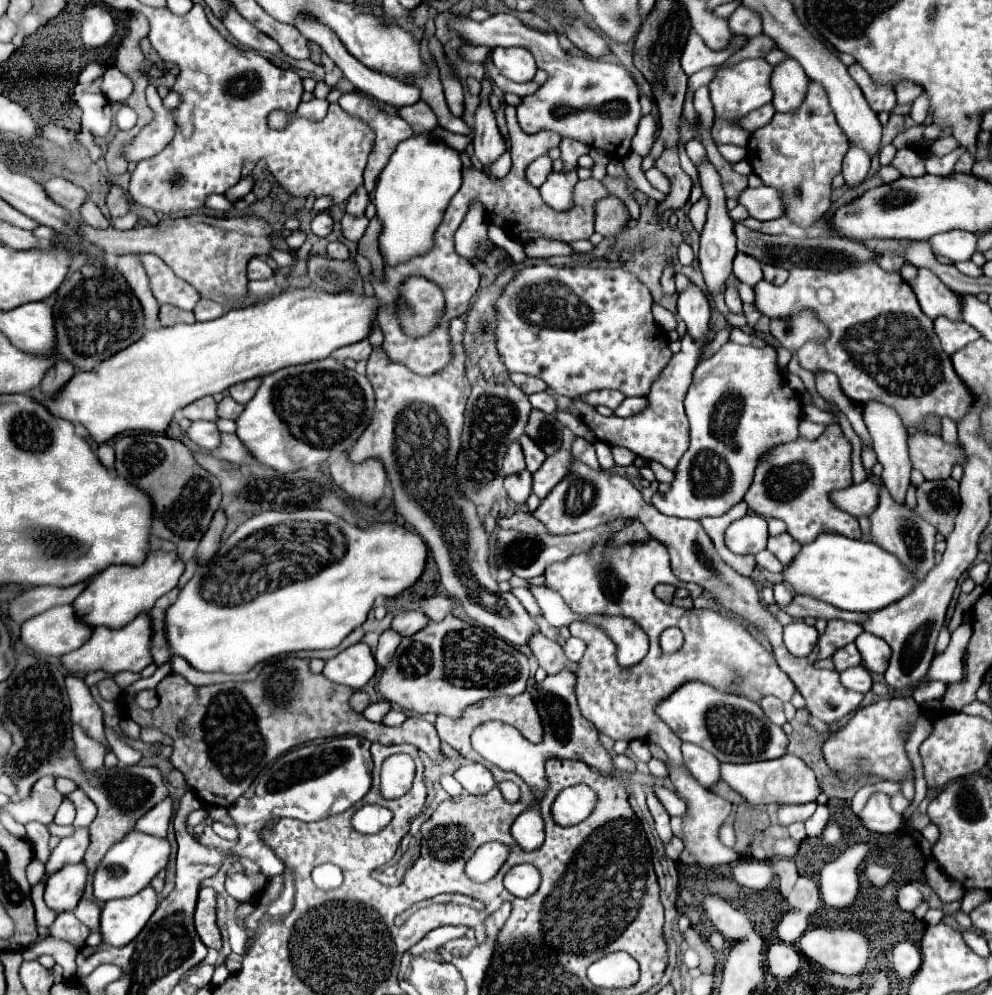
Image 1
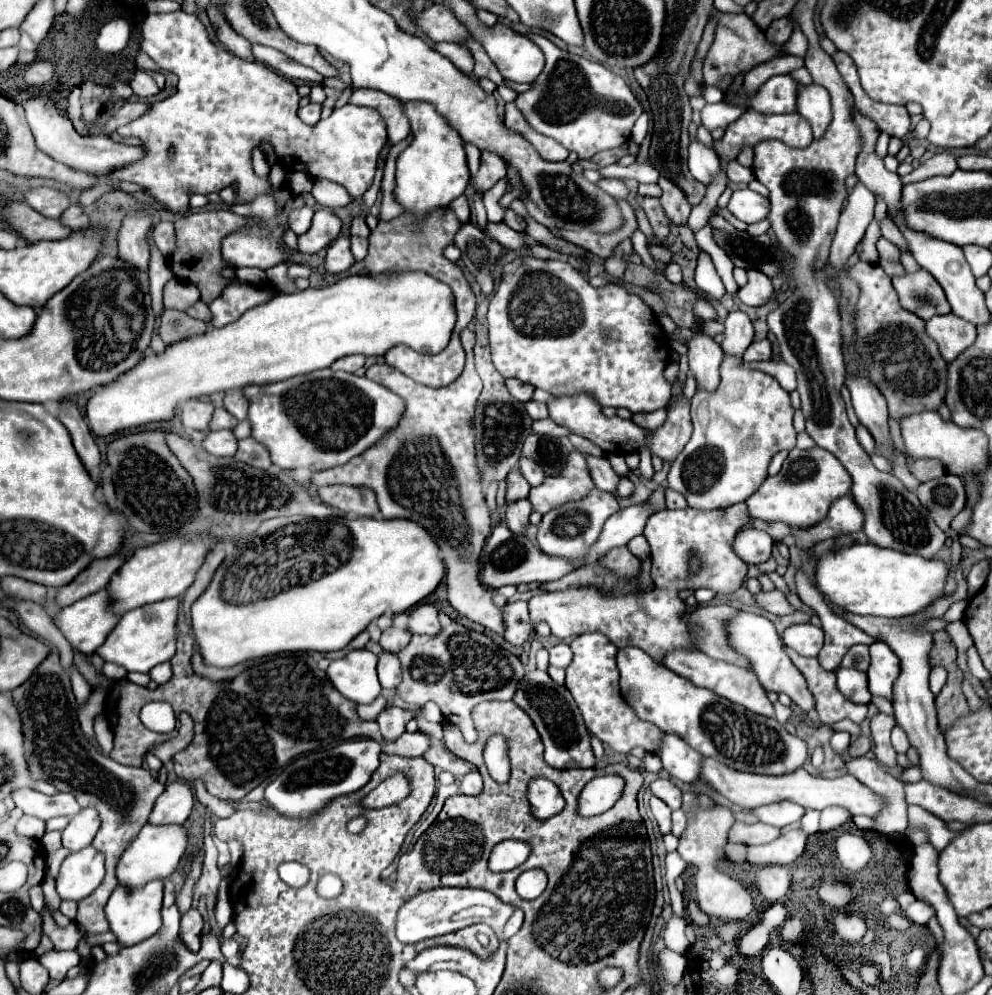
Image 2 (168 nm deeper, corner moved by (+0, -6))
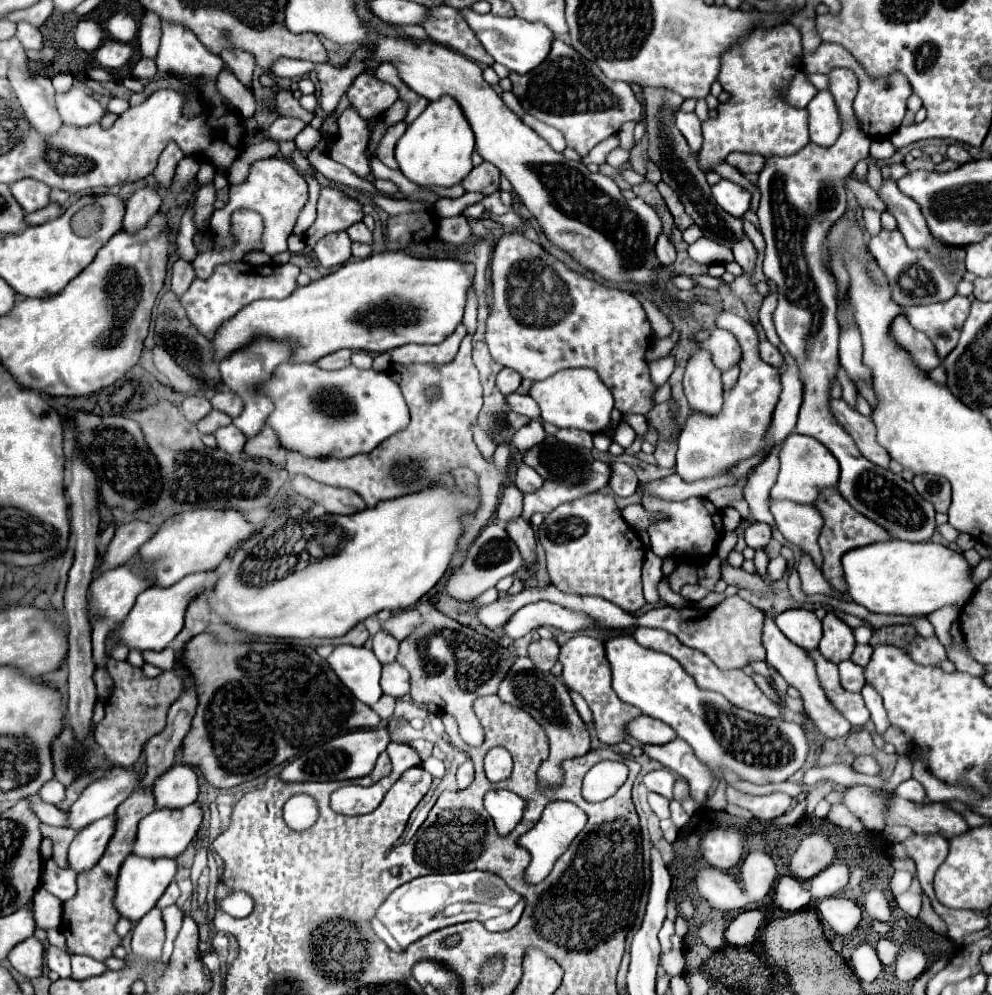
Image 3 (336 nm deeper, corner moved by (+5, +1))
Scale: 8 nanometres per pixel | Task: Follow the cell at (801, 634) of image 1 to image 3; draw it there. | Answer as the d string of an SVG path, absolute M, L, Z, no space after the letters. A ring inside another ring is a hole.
M790 608L776 616L776 624L782 634L804 650L816 650L822 638L822 622L812 610Z

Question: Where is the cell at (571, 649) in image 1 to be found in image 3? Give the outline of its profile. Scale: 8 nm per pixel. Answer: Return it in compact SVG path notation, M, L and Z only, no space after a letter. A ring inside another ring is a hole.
M538 640L528 644L528 658L540 670L550 670L558 662L558 652L560 646L556 646L552 640Z

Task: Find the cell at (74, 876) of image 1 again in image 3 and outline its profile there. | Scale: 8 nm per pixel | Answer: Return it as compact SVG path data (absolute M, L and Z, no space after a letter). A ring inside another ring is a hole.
M116 814L104 816L84 826L70 844L70 854L68 854L70 868L74 872L84 872L92 868L104 854L114 830L116 830Z

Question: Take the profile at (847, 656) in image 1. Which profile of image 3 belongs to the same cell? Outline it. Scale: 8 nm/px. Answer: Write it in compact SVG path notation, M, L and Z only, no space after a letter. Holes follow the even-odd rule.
M856 644L854 654L852 654L852 658L850 658L850 660L852 660L852 662L856 662L858 666L866 668L866 664L868 664L870 656L872 656L872 648L870 648L868 644Z

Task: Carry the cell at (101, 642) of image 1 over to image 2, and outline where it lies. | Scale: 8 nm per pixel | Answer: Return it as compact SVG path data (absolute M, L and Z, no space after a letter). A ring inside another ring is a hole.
M177 599L149 603L145 611L143 607L139 607L137 611L129 611L129 615L123 615L123 619L119 619L115 629L109 633L105 643L95 653L105 661L125 667L127 671L149 673L151 667L169 661L175 655L175 641L177 641L175 621L177 621Z

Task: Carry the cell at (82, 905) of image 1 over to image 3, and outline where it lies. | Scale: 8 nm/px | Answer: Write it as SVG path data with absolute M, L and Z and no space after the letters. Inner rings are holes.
M56 946L46 948L46 964L50 970L58 972L60 978L70 978L70 956Z

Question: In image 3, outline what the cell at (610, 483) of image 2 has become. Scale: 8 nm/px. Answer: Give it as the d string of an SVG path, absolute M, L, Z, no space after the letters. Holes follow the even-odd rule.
M612 462L612 478L610 478L610 488L618 494L618 496L632 496L638 490L638 478L636 472L622 464L622 462Z

